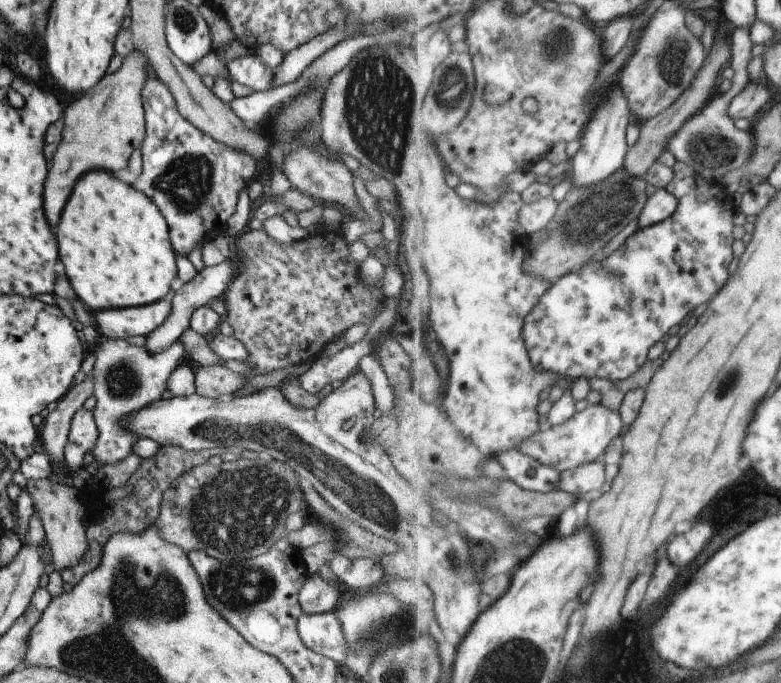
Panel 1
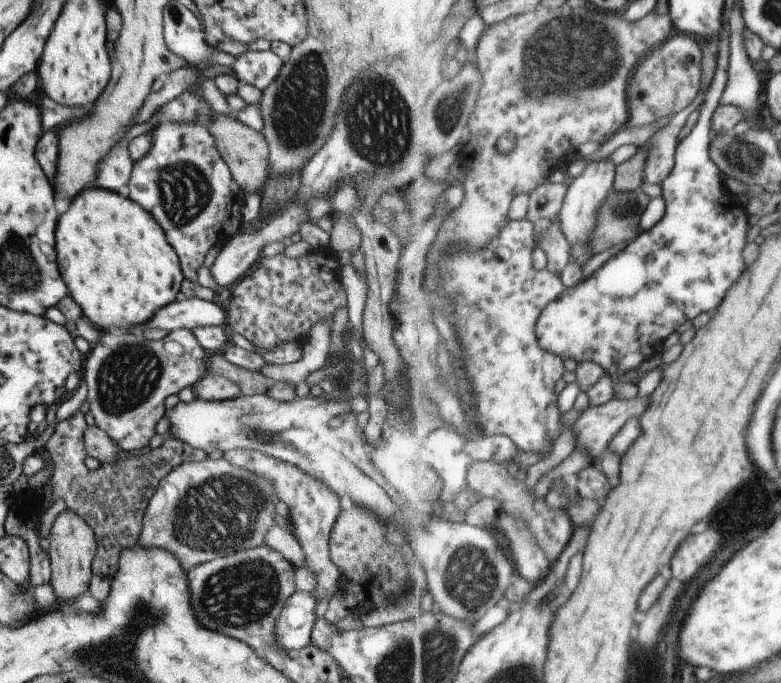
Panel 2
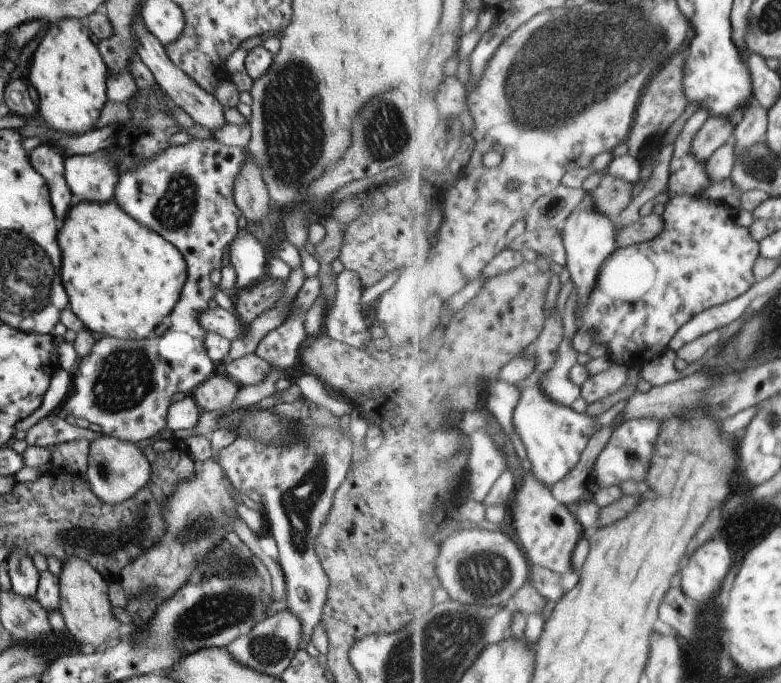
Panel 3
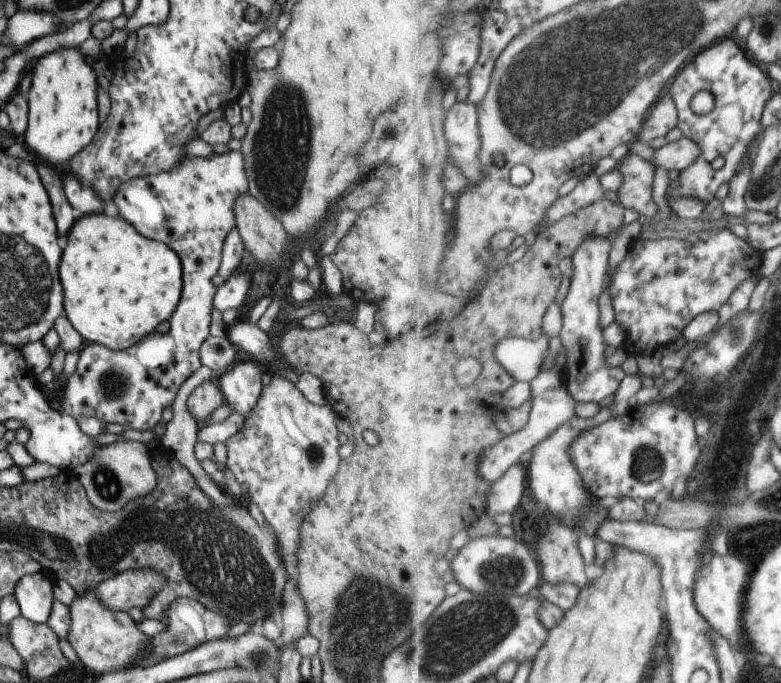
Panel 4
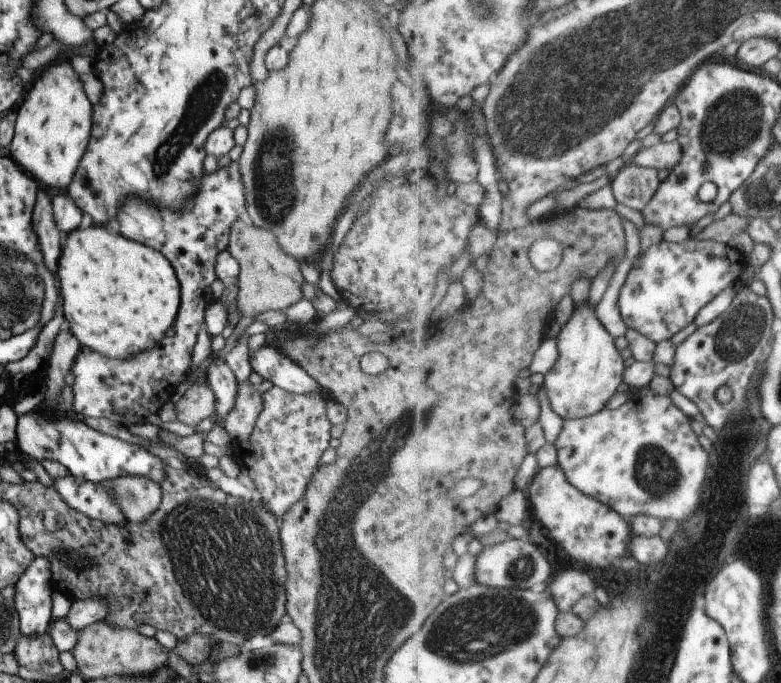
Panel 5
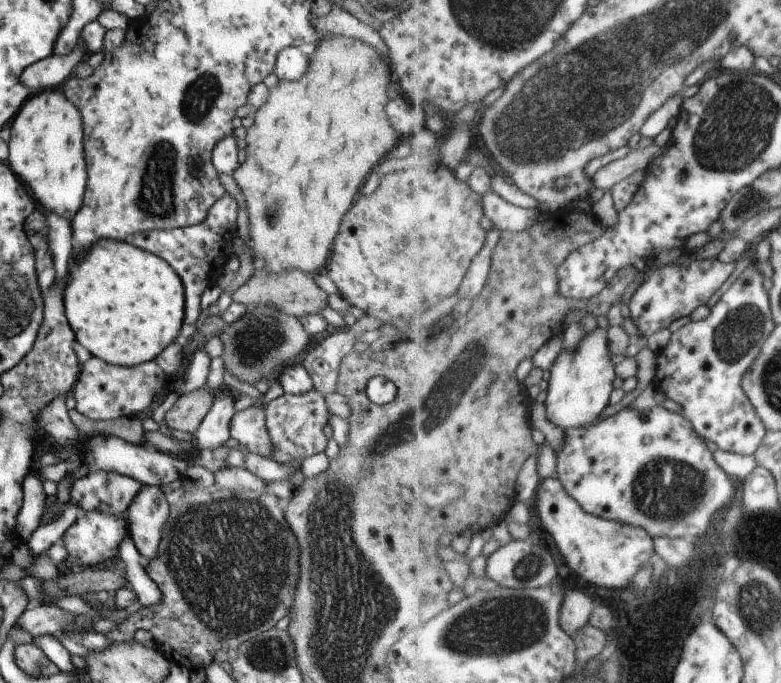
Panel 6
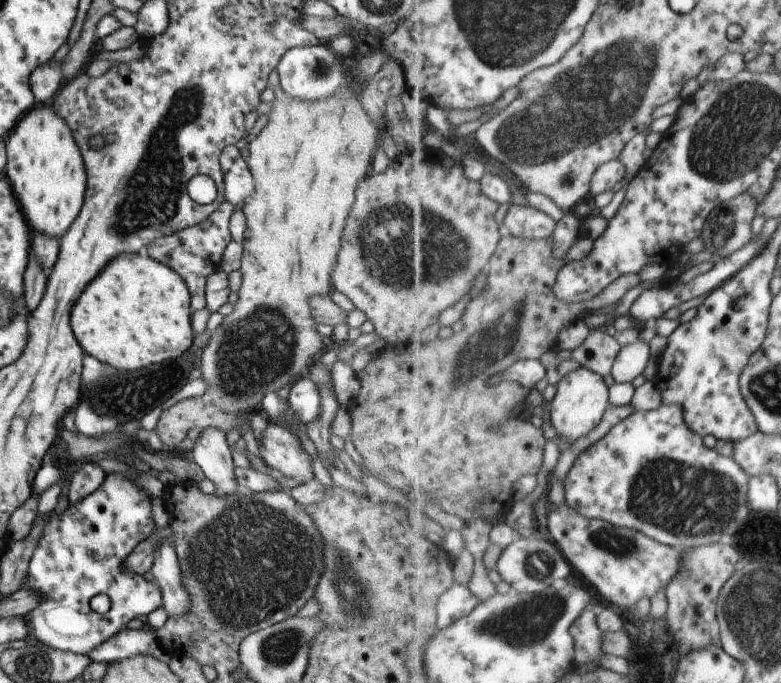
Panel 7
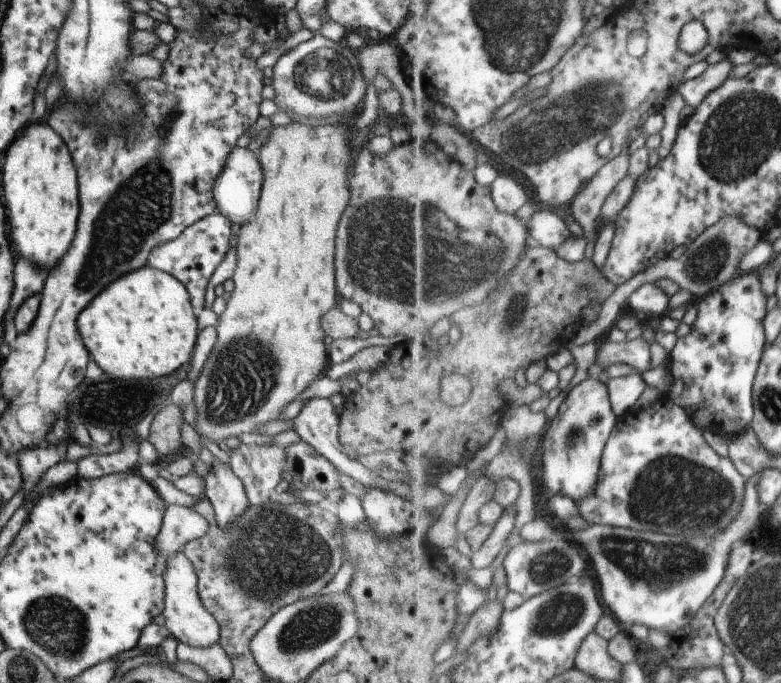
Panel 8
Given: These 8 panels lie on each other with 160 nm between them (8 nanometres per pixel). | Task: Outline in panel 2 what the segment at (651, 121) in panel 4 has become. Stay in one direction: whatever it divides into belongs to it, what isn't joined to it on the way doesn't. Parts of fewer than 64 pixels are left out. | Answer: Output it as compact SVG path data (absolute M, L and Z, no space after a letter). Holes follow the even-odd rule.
M673 33L641 61L628 86L629 127L653 124L658 118L676 115L697 98L703 78L703 50L699 43L689 33Z

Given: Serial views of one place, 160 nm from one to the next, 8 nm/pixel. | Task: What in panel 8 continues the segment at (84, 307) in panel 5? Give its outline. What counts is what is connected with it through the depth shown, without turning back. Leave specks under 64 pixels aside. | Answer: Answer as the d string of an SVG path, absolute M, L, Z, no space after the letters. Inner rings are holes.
M143 265L139 270L129 272L127 276L123 274L121 278L117 278L115 282L111 282L109 286L105 286L91 302L89 306L85 306L85 310L81 310L81 314L76 318L77 332L79 333L81 342L84 344L85 350L89 353L90 359L94 360L95 364L101 368L103 373L107 373L110 377L121 380L129 380L131 382L149 382L155 376L171 377L171 372L179 368L182 364L190 360L191 353L193 352L193 343L198 333L196 313L192 310L189 295L185 287L174 277L159 269L154 269L149 265Z

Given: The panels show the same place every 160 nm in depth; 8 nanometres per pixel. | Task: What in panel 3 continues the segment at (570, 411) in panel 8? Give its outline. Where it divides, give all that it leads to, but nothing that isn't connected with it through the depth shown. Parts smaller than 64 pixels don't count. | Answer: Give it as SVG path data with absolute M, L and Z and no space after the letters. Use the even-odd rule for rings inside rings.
M592 191L587 192L579 206L574 208L574 211L566 218L560 234L566 251L566 267L570 272L573 290L577 292L574 316L578 320L580 314L584 313L586 309L593 289L596 288L597 279L604 262L618 249L615 246L616 230L612 218L596 209ZM612 364L606 371L588 376L581 384L581 396L588 400L588 404L593 404L597 400L607 398L609 394L615 394L627 380L627 370L629 368L623 364Z

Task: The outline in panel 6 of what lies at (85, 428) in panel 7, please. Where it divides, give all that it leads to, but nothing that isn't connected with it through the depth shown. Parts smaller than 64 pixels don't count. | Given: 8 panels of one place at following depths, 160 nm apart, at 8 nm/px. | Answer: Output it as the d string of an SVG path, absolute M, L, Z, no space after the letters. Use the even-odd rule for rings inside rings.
M169 343L155 358L130 367L112 365L90 356L80 365L80 373L72 387L75 410L93 422L113 422L113 418L119 416L134 418L141 410L149 410L149 406L153 406L153 396L167 386L168 376L181 368L182 347Z

